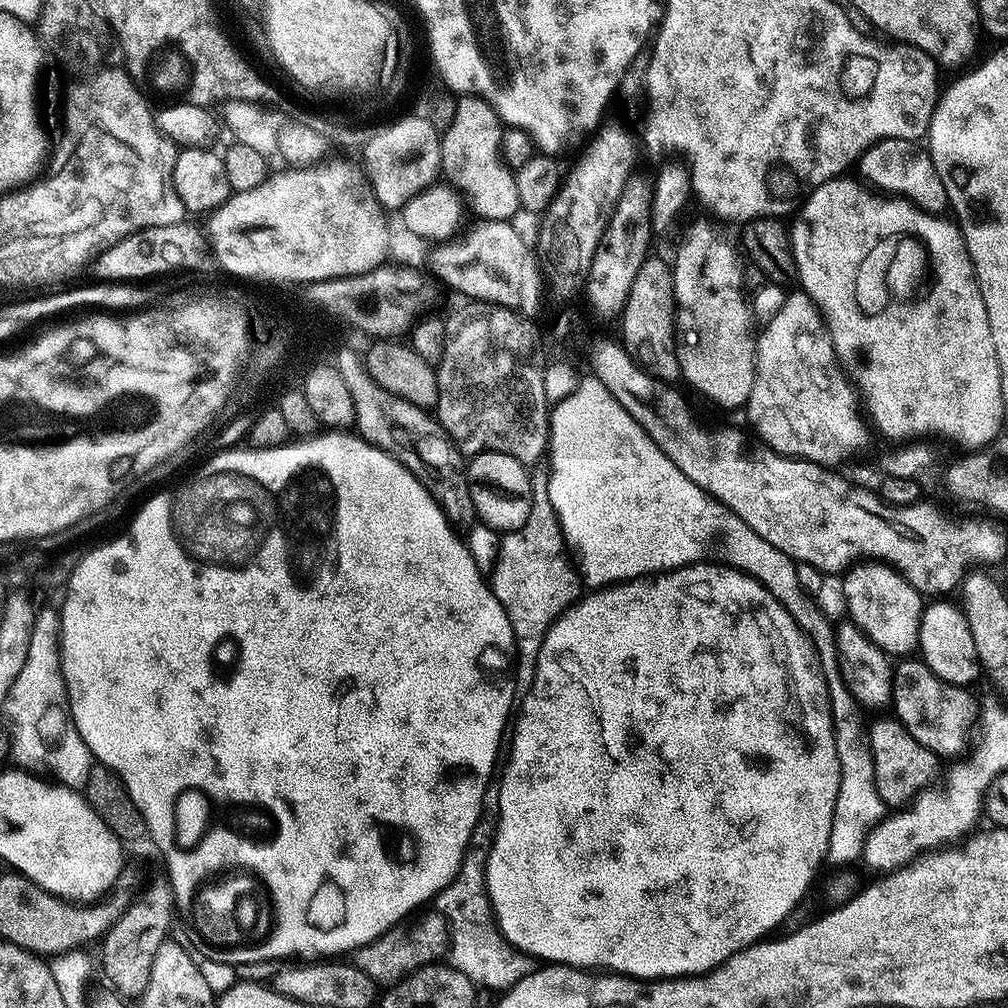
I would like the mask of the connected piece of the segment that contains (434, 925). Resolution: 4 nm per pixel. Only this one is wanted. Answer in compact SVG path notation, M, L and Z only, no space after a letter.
M435 910L423 912L413 920L401 920L390 930L383 932L372 944L357 948L354 953L356 967L361 968L377 985L391 986L409 976L411 972L417 972L427 964L437 963L450 947L448 921Z

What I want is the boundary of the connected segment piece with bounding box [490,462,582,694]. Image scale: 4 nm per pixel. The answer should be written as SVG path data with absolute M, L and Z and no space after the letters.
M537 463L531 469L530 518L526 518L526 522L517 532L507 533L503 537L504 545L501 546L497 556L495 553L490 573L491 587L502 602L502 606L510 618L510 626L516 635L514 688L520 694L527 692L532 684L536 673L536 659L544 641L544 633L569 606L576 603L581 595L580 588L582 589L579 571L574 567L573 561L566 551L564 531L560 528L556 511L550 502L549 475L550 468L547 463Z

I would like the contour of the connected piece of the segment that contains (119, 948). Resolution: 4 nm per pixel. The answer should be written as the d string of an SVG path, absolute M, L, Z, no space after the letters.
M164 879L156 880L151 884L152 881L124 911L122 918L118 918L115 926L102 937L104 976L109 980L105 981L124 998L139 998L146 990L151 963L154 962L154 956L160 944L169 935L168 927L172 924L172 916L174 920L174 897L171 883Z

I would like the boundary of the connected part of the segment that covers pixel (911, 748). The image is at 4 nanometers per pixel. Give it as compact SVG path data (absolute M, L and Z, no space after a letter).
M895 718L876 720L873 724L871 721L866 735L874 758L874 782L878 786L878 794L889 809L903 809L929 787L928 783L935 778L941 761Z

